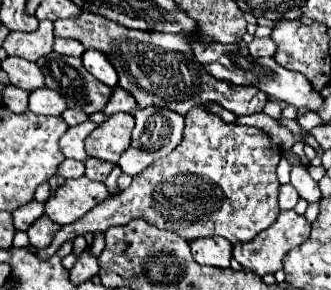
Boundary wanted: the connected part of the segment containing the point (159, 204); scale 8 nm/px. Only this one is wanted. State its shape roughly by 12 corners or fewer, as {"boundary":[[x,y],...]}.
{"boundary":[[206,105],[128,189],[62,227],[134,219],[248,243],[278,217],[278,145]]}

